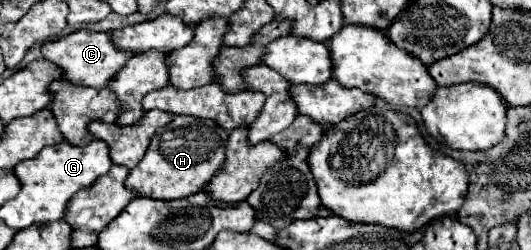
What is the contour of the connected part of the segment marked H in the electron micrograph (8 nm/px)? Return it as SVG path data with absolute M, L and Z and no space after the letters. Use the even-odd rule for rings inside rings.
M173 116L173 120L159 128L151 136L151 144L143 160L129 172L125 184L137 196L155 198L155 200L173 200L187 198L211 180L211 176L223 168L227 146L227 130L217 126L213 120L195 118L195 116Z

